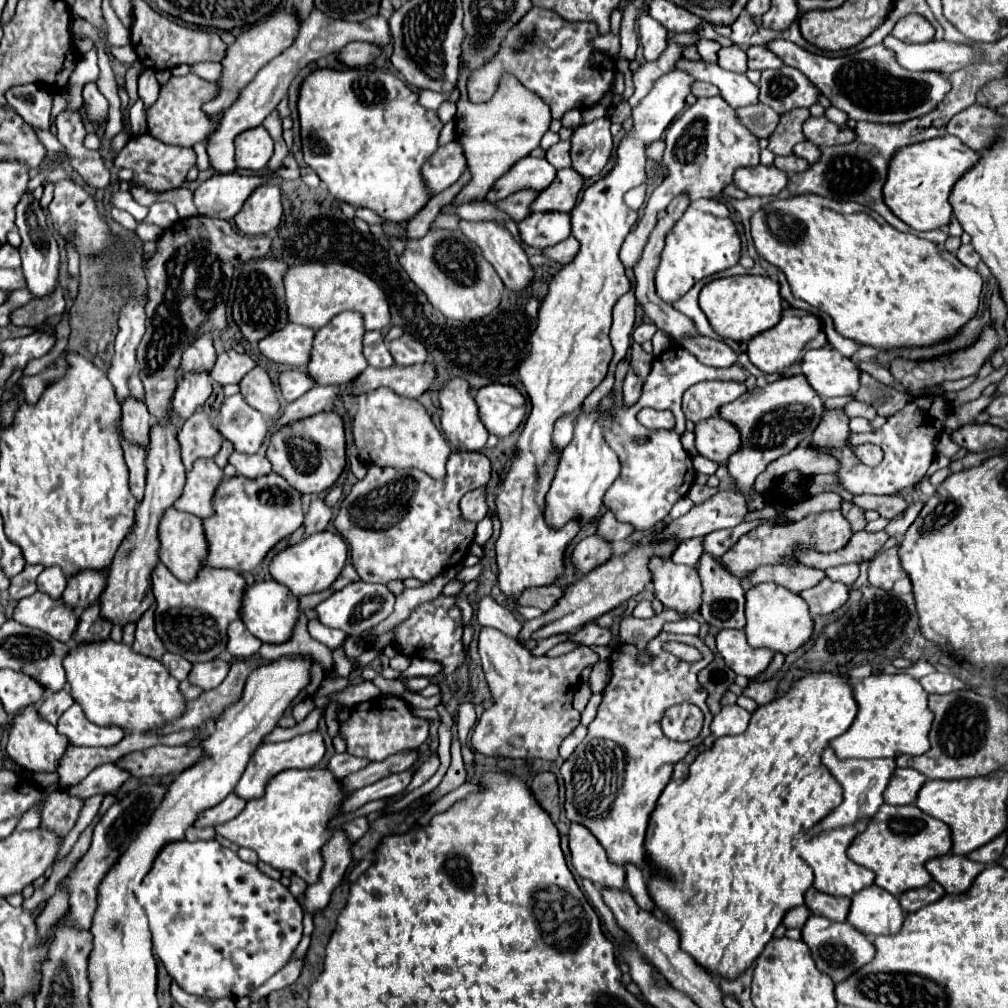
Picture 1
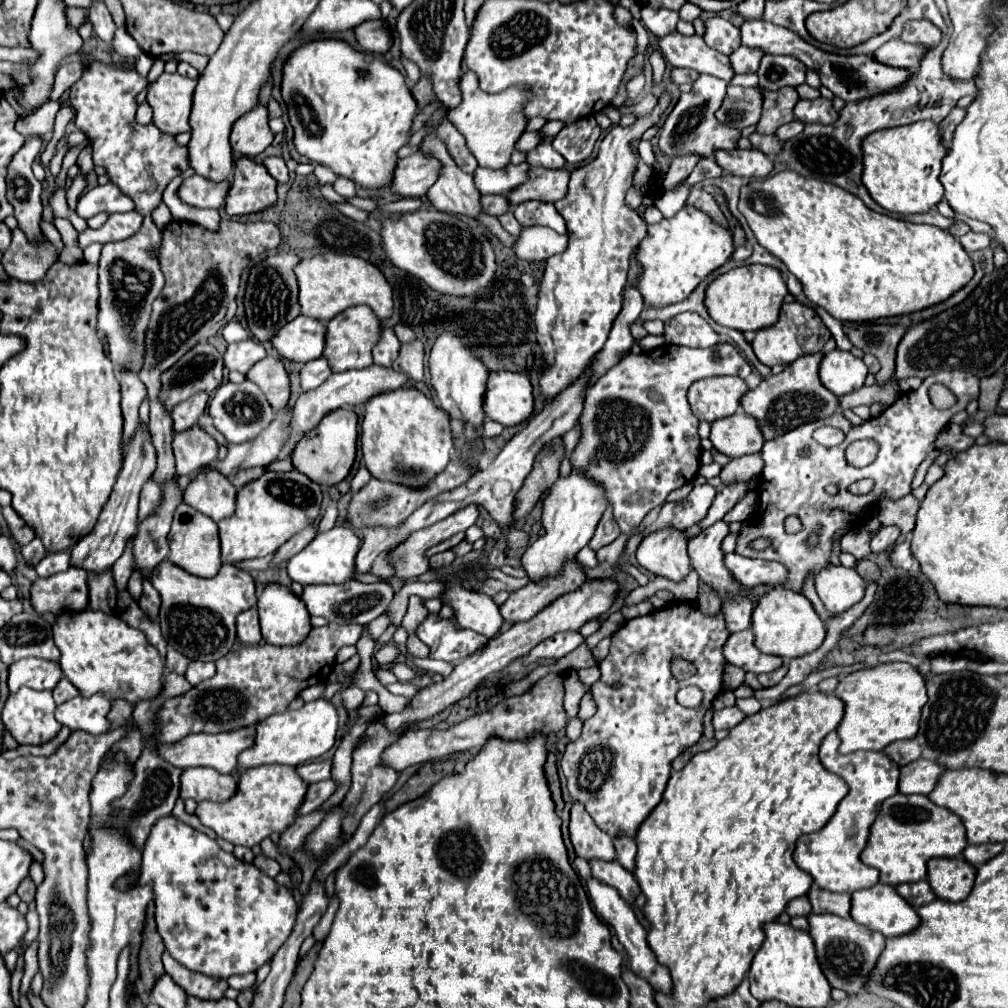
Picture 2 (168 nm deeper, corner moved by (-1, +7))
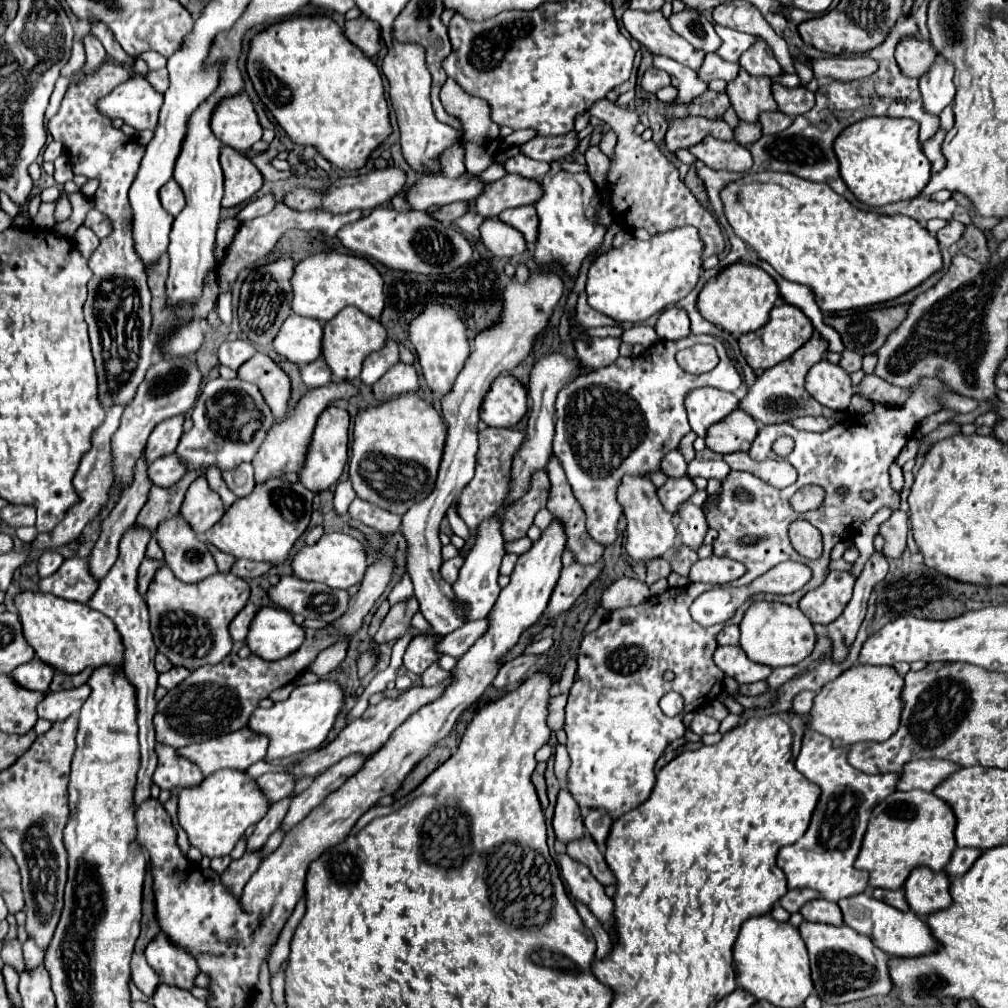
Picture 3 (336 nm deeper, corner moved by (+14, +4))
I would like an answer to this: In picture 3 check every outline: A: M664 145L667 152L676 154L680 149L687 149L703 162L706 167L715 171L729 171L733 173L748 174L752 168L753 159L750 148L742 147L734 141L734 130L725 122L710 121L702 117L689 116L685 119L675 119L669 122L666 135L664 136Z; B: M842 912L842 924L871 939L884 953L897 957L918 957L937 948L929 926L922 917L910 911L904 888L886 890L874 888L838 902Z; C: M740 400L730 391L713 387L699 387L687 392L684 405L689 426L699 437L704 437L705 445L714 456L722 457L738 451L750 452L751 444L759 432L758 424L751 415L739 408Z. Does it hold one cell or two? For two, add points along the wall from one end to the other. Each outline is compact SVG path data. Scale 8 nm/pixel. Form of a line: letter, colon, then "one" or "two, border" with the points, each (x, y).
A: two, border (733, 140), (721, 140), (715, 136), (706, 135), (688, 149)
B: two, border (871, 891), (870, 893), (873, 896), (889, 905), (902, 911), (909, 910)
C: two, border (738, 408), (713, 423), (706, 430), (704, 437)

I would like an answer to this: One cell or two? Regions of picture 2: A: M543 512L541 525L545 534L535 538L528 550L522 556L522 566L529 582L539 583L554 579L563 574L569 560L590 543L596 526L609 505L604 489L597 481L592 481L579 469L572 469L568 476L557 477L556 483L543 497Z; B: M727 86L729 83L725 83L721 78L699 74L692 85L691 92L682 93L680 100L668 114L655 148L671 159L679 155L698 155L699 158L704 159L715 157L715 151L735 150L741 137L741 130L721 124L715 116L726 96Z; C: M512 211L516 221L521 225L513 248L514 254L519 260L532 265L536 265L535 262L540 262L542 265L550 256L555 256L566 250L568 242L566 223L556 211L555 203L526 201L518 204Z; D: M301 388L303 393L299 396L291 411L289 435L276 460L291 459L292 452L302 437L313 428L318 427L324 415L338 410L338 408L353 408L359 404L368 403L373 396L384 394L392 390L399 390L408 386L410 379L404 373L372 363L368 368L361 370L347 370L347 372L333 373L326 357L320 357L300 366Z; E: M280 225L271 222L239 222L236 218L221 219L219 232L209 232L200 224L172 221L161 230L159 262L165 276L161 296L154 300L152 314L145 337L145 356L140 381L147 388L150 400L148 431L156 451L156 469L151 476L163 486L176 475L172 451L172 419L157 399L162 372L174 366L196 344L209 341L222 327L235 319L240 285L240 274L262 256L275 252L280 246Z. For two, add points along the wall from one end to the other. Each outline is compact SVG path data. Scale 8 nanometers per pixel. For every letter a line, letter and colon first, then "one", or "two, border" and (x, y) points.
A: one
B: one
C: two, border (521, 227), (533, 224), (544, 225), (553, 231), (566, 235)
D: two, border (333, 373), (319, 385), (303, 392)
E: one

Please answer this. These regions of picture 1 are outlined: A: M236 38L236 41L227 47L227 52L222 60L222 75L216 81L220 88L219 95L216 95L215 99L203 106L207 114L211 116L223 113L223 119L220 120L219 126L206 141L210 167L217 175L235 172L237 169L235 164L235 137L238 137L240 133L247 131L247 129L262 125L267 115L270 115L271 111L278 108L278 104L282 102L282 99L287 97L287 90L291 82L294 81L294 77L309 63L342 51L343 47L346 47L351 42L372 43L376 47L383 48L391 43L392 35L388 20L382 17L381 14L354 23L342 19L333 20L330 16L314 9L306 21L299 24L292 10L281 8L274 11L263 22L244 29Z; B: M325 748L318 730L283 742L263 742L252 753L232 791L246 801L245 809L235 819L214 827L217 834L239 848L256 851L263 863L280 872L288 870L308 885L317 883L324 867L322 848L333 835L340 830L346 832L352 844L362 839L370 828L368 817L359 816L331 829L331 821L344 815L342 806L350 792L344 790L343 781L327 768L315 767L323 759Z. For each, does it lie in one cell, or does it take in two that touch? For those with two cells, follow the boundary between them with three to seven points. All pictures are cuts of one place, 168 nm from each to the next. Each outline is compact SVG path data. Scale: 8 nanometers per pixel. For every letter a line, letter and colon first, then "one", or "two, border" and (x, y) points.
A: two, border (300, 24), (293, 41), (254, 75), (238, 93), (238, 97), (223, 113)
B: two, border (314, 767), (282, 770), (266, 785), (261, 796), (246, 802)

